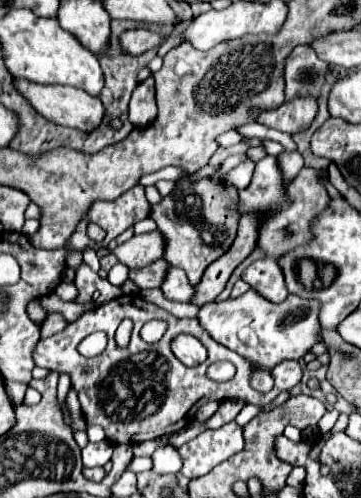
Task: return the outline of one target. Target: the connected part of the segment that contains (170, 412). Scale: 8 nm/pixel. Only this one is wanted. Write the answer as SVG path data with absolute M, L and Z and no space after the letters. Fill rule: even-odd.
M120 295L114 301L98 305L94 311L84 313L74 323L68 323L64 331L52 337L41 338L33 357L36 366L58 373L68 373L72 377L72 387L78 391L78 399L84 415L88 417L90 423L104 427L106 439L112 443L140 443L146 439L156 439L156 437L174 433L194 417L194 411L198 409L200 403L208 403L208 401L244 399L254 405L268 405L282 391L290 391L292 387L296 387L302 379L300 363L284 361L276 365L272 373L276 379L276 387L268 395L254 391L250 387L252 367L244 357L222 347L220 343L214 343L214 339L210 339L210 335L200 327L196 319L178 319L152 303L146 303L140 295ZM124 319L132 319L134 329L132 329L132 339L128 347L120 349L114 343L114 323L122 323ZM150 319L164 319L168 323L166 335L154 345L144 343L140 339L140 327ZM94 331L104 331L108 335L108 345L100 355L88 359L88 357L82 357L76 351L76 347L84 337L88 337ZM178 333L192 333L196 339L202 341L204 347L210 347L210 357L198 367L182 365L170 349L170 343ZM224 359L236 365L236 375L224 383L208 379L206 369L212 363L224 361Z

